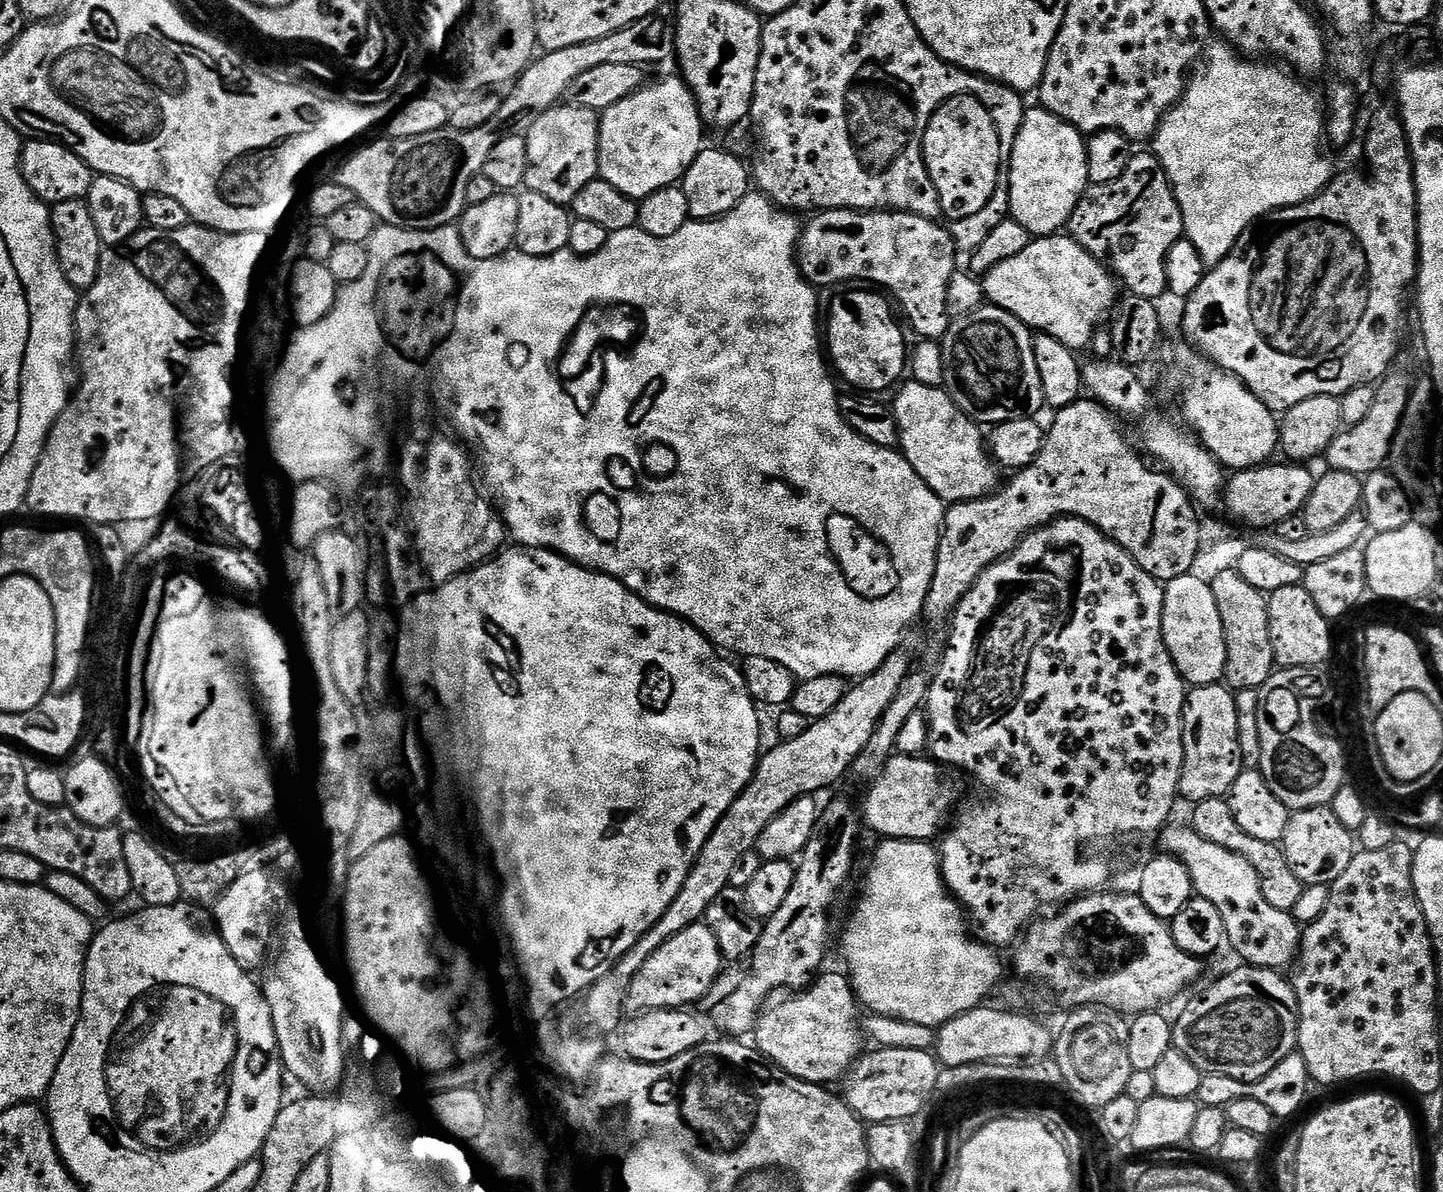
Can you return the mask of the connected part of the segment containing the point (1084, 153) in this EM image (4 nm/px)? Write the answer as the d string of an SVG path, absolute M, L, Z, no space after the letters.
M1043 106L1029 107L1024 114L1024 124L1016 151L1012 153L1012 203L1011 211L1033 237L1051 236L1059 233L1063 224L1067 225L1076 214L1076 208L1090 188L1088 176L1088 146L1085 133L1075 124L1055 112L1048 112Z

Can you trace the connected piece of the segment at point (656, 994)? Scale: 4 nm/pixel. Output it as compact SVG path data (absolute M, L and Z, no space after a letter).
M701 922L671 935L667 940L669 941L661 946L656 956L651 958L644 974L644 992L648 995L647 1007L686 1008L699 1005L699 1000L715 986L716 979L724 972L724 948L720 945L720 936L708 922Z

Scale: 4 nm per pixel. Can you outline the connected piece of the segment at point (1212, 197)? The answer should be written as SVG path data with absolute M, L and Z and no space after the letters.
M1235 47L1220 48L1212 57L1207 57L1206 63L1191 77L1188 91L1175 108L1164 117L1160 123L1160 129L1154 137L1154 155L1160 159L1160 164L1164 167L1164 173L1172 184L1172 189L1176 192L1176 200L1180 208L1184 211L1184 230L1186 239L1196 247L1202 254L1206 262L1219 262L1233 255L1236 243L1240 240L1240 235L1251 226L1252 220L1259 216L1267 217L1281 208L1289 208L1295 204L1301 204L1307 200L1313 200L1320 192L1323 192L1334 179L1332 172L1332 160L1324 153L1324 140L1326 136L1326 100L1320 97L1311 88L1307 79L1301 78L1287 63L1268 62L1272 64L1260 64L1259 59L1249 58L1241 54Z

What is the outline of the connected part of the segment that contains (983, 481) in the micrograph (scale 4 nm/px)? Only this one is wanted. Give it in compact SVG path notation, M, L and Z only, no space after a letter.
M912 382L912 385L904 392L904 404L908 407L908 416L906 412L906 420L912 423L912 440L916 443L916 456L915 459L918 461L918 467L920 475L927 480L928 485L935 490L941 498L946 502L963 502L966 500L981 500L984 496L991 496L993 492L997 491L1001 487L1002 481L1000 481L1001 469L998 467L997 461L994 459L993 453L990 451L989 445L986 443L986 432L983 432L966 413L960 409L960 404L955 400L954 397L948 393L947 387L935 388L929 384L921 384L919 382Z

